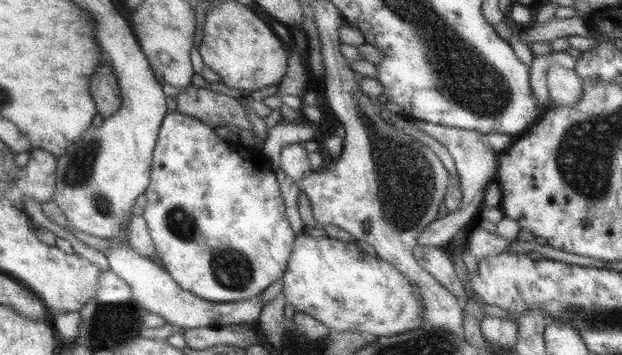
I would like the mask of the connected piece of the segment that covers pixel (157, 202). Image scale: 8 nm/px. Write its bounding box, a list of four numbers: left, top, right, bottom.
[144,110,297,303]

